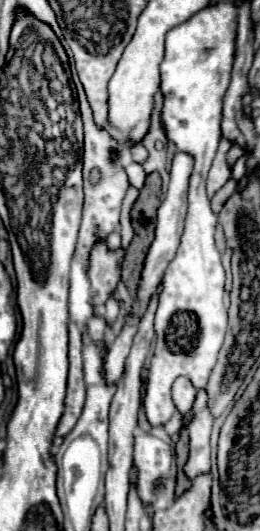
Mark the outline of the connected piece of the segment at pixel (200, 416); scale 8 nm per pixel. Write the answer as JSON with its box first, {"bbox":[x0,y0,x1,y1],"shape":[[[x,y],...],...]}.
{"bbox":[186,390,212,478],"shape":[[[198,390],[194,410],[196,418],[190,422],[190,458],[186,462],[186,476],[196,478],[202,472],[210,470],[210,432],[212,432],[212,416],[206,408],[206,392]]]}

